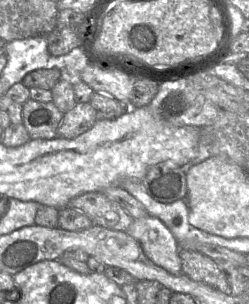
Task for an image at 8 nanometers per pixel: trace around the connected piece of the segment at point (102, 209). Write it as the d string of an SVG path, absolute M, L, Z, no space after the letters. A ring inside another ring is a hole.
M88 192L70 200L67 207L83 212L93 226L126 232L133 218L103 192Z

